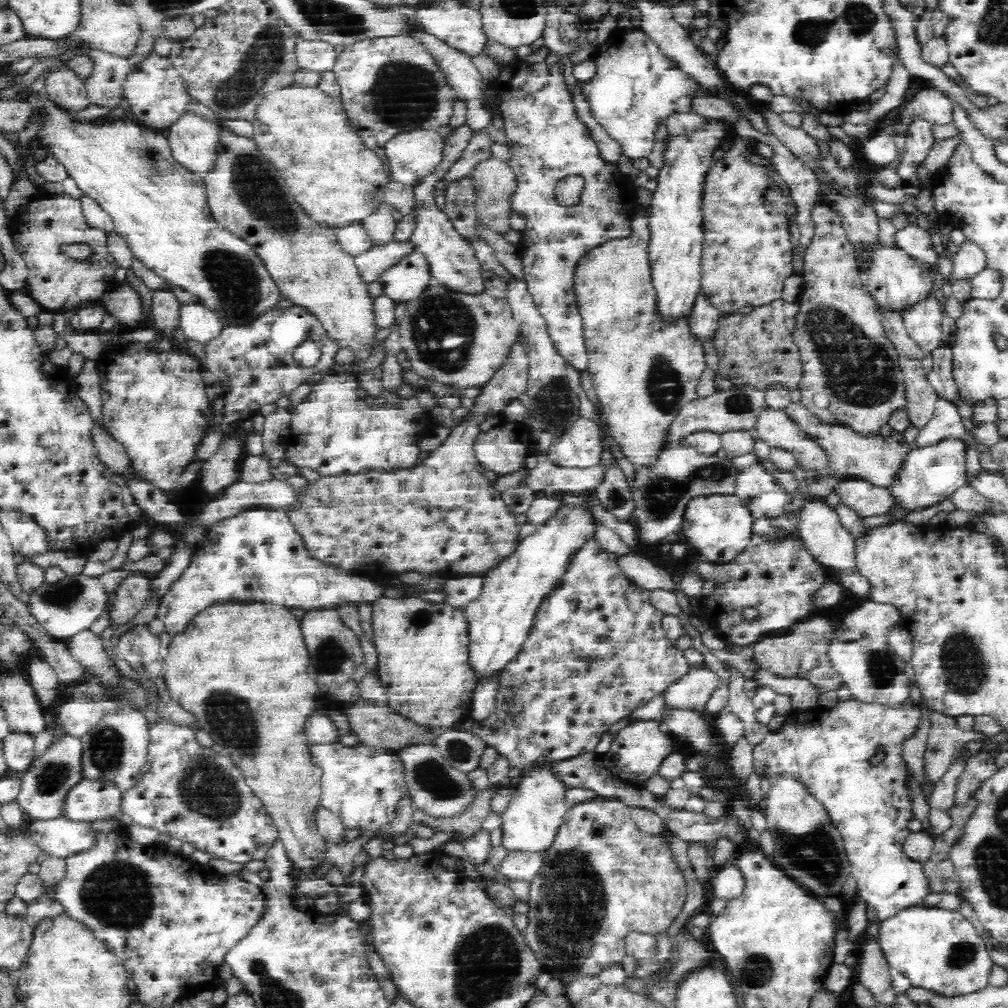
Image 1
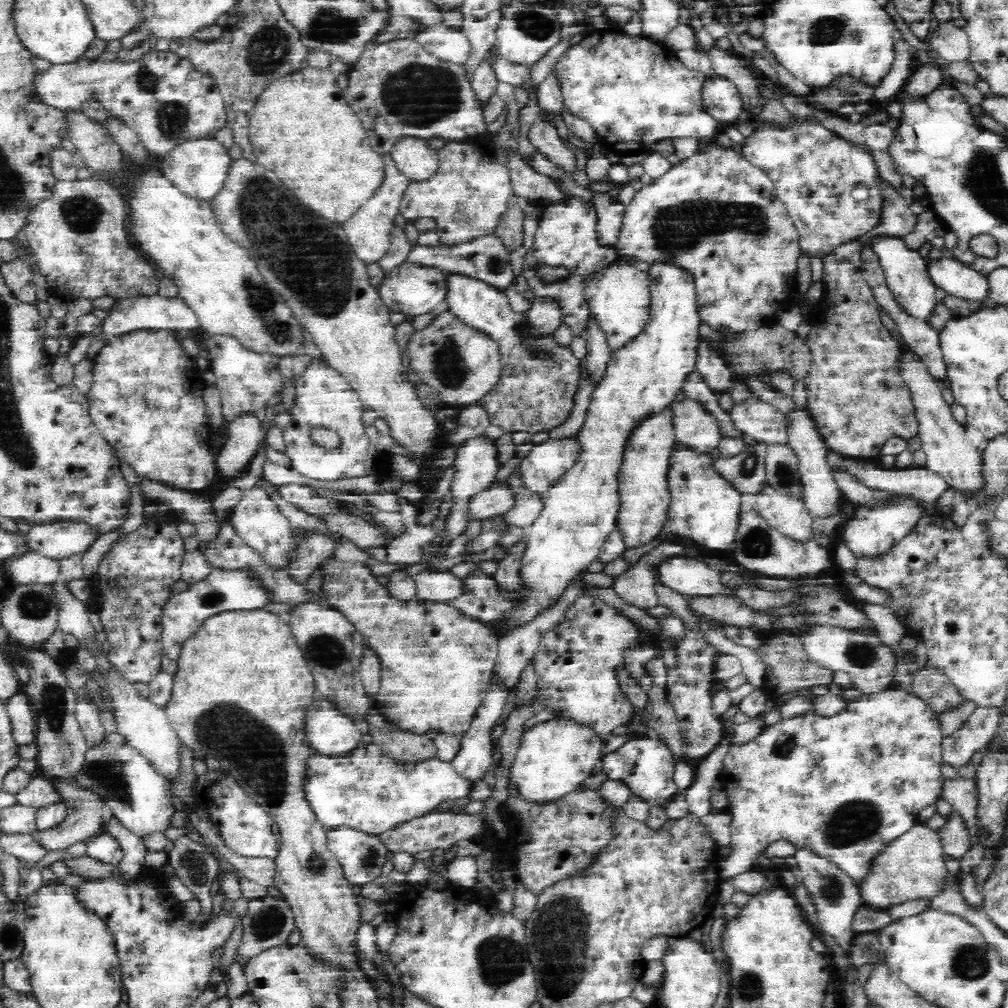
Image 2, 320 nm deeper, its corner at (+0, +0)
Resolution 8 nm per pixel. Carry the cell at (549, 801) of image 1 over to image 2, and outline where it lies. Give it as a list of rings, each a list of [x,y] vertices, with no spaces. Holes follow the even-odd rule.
[[[546,720],[524,733],[520,748],[511,766],[511,782],[517,798],[528,804],[546,806],[558,802],[562,796],[574,792],[592,774],[596,763],[602,760],[605,743],[596,739],[590,728],[577,726],[565,720]]]

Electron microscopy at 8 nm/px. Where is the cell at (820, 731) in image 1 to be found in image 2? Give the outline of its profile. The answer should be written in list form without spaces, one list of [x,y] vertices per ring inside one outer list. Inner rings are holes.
[[[894,688],[883,690],[876,694],[862,695],[857,699],[846,702],[844,710],[841,710],[836,716],[818,716],[811,711],[796,715],[790,718],[780,719],[772,726],[766,725],[762,732],[742,744],[742,746],[731,746],[723,759],[723,774],[721,778],[722,787],[726,791],[727,806],[724,811],[731,814],[731,841],[729,844],[730,854],[724,858],[719,858],[717,862],[717,882],[726,882],[733,876],[744,871],[750,871],[757,862],[758,854],[764,852],[774,840],[786,840],[796,847],[808,847],[822,858],[828,858],[836,863],[848,876],[855,881],[867,880],[876,856],[882,854],[884,848],[890,846],[901,834],[908,832],[917,822],[917,816],[926,806],[936,804],[941,798],[940,794],[944,786],[945,778],[940,773],[941,743],[943,740],[940,723],[936,711],[915,694],[897,694]]]

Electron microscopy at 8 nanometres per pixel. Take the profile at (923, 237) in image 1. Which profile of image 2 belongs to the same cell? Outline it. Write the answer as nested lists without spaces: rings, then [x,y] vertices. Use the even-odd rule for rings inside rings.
[[[949,254],[938,260],[927,260],[927,271],[940,294],[966,300],[986,301],[986,277]]]

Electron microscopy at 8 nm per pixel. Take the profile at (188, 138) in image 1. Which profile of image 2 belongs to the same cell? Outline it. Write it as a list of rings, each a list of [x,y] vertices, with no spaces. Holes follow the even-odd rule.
[[[198,137],[188,139],[177,144],[160,158],[162,173],[172,181],[185,195],[196,197],[198,200],[211,200],[222,188],[228,174],[232,157],[228,149],[212,137]]]

